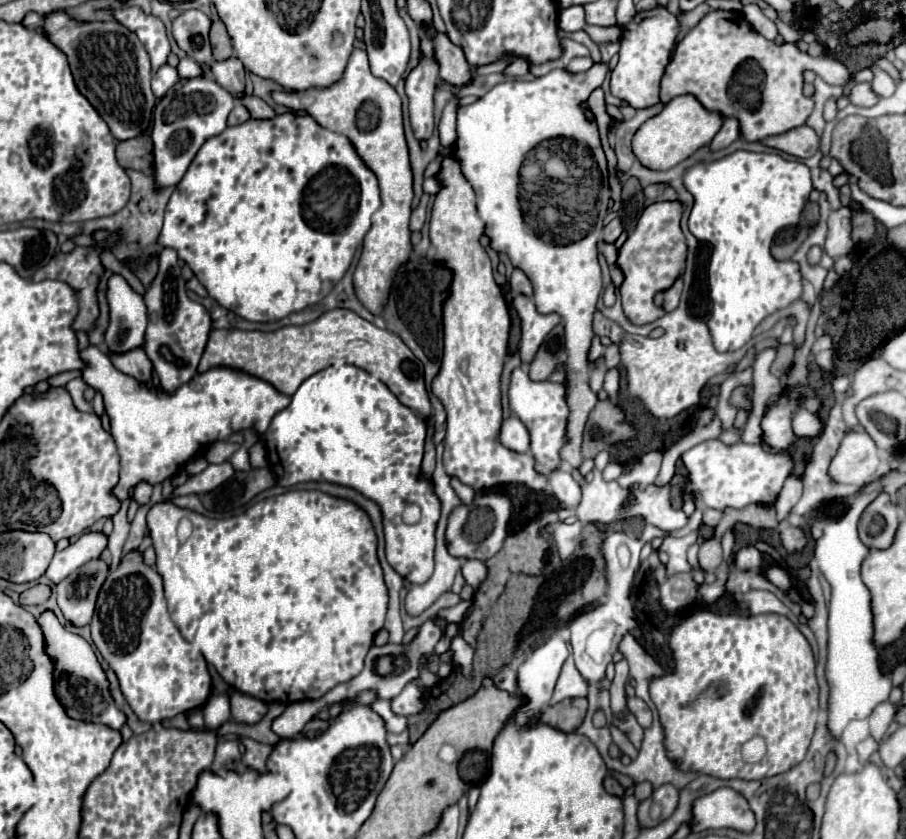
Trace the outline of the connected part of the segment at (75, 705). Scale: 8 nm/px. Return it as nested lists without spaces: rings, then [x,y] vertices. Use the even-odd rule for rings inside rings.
[[[45,611],[39,617],[39,625],[45,633],[47,653],[55,659],[55,693],[67,709],[69,717],[91,723],[103,723],[111,729],[121,729],[121,725],[125,725],[125,715],[117,709],[113,697],[109,695],[109,683],[93,647],[81,635],[67,633],[51,611]]]

